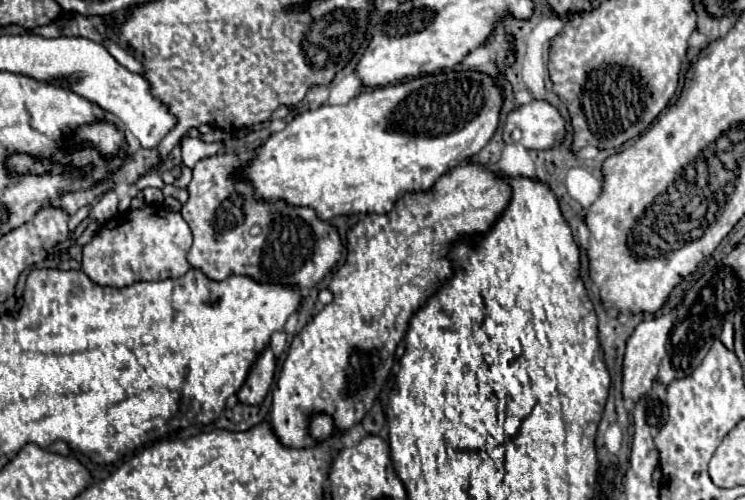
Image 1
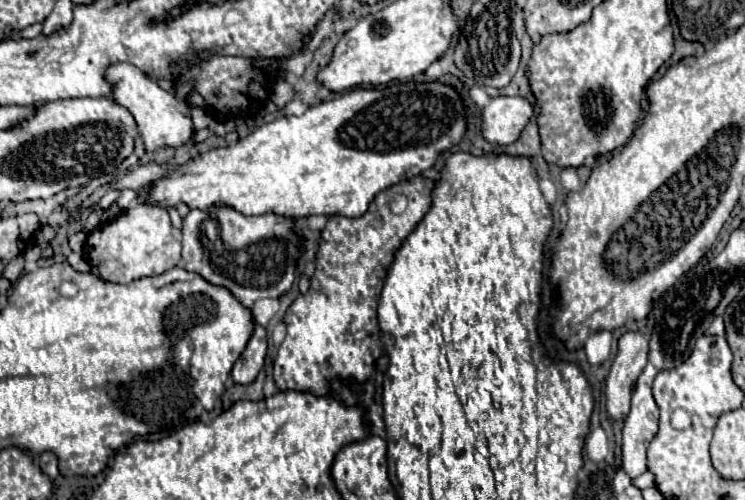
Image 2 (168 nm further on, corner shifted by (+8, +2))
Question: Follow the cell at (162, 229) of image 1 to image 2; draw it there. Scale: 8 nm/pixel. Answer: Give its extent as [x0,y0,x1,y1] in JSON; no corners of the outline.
[84,206,182,284]

